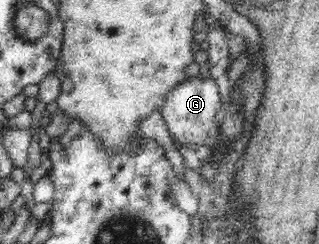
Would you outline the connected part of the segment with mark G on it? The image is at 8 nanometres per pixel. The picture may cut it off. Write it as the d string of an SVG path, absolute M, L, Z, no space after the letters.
M192 76L190 81L178 82L165 94L164 105L161 106L160 111L176 150L182 145L196 150L201 145L201 141L207 139L210 129L215 125L216 111L220 109L219 89L219 81Z

